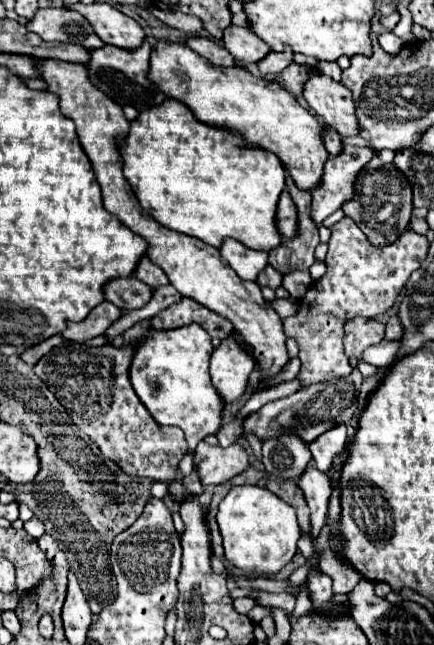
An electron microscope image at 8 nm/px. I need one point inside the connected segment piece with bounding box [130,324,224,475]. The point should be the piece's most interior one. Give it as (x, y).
(170, 374)

